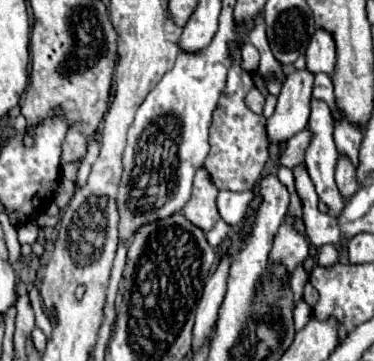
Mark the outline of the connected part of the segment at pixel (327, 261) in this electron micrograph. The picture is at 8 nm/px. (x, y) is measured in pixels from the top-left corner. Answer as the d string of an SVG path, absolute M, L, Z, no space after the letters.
M328 243L318 249L318 265L320 267L332 267L334 263L338 263L338 259L340 259L340 251L336 245Z

